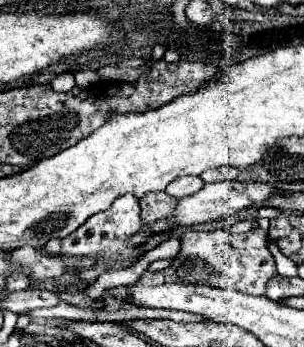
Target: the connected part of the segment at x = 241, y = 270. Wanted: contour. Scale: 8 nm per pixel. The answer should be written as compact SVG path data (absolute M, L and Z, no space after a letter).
M251 229L247 233L235 235L229 231L188 231L181 237L181 249L175 256L175 263L165 269L165 271L157 271L157 273L143 273L137 281L137 285L163 285L163 283L183 283L181 277L177 275L177 268L183 265L184 259L197 257L201 261L205 261L205 265L213 271L209 285L211 287L219 287L219 289L235 289L241 293L249 293L249 295L265 295L265 287L267 283L279 275L275 269L275 261L273 255L267 249L267 232L262 229Z

